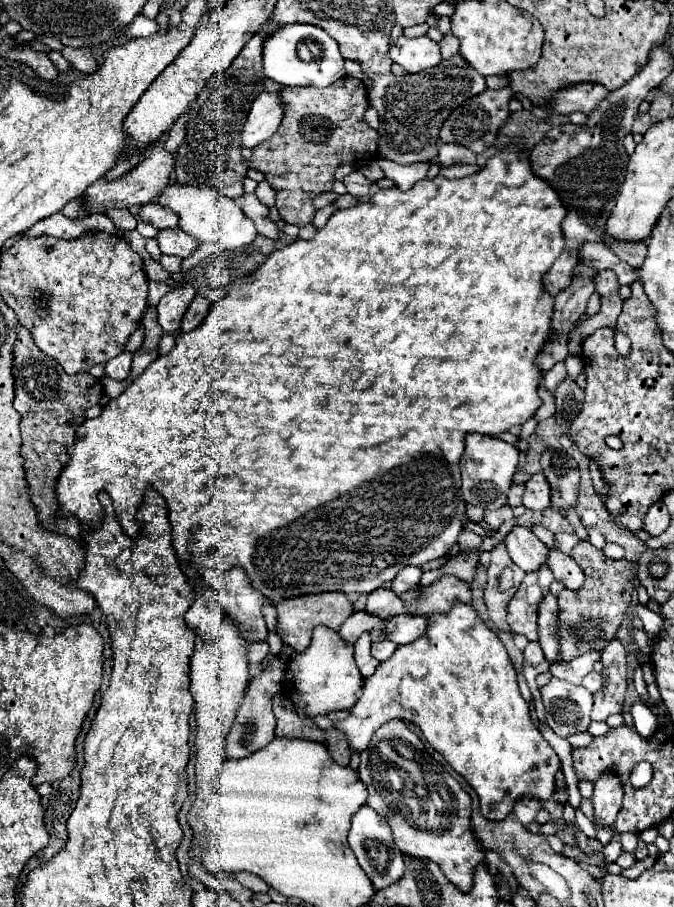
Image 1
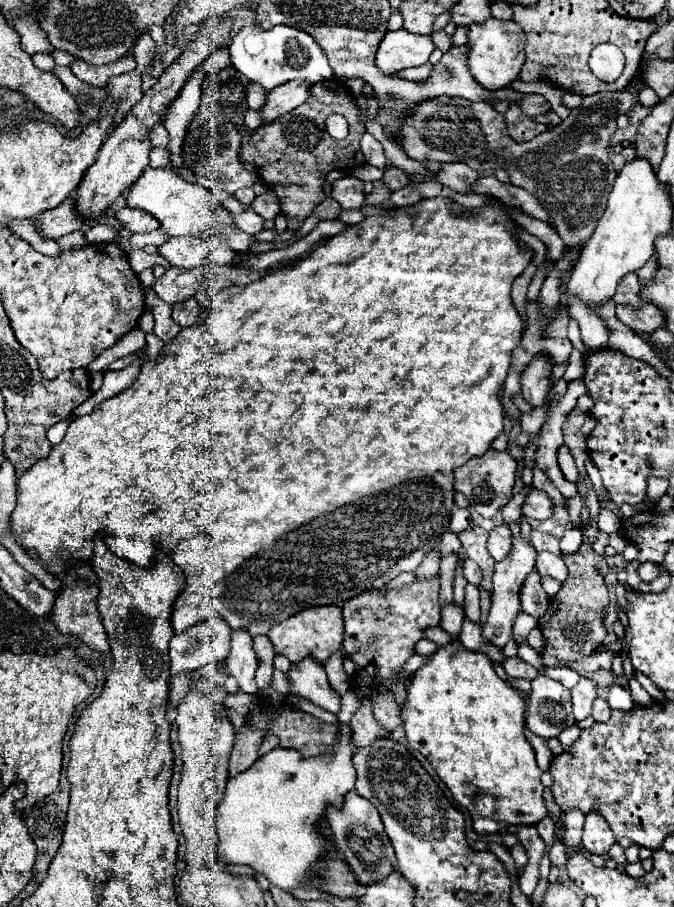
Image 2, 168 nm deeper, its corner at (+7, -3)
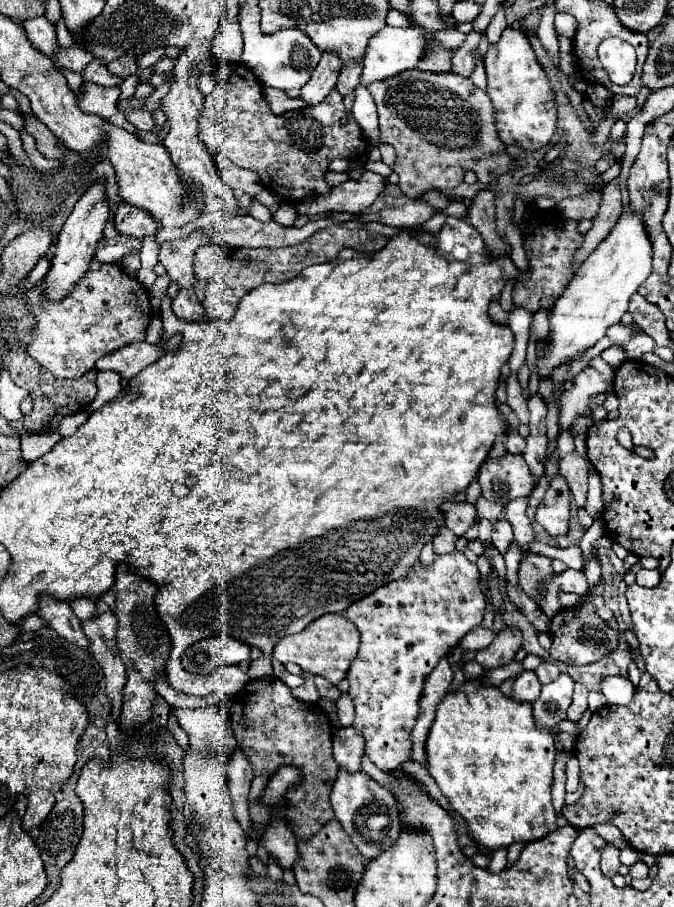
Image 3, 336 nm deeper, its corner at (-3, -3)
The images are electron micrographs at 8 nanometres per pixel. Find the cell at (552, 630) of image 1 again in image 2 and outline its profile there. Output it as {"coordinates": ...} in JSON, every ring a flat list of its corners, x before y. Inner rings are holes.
{"coordinates":[[534,570,528,580,524,580,524,588,520,594,522,600,522,610,530,616,534,616,536,620,540,620,546,612,548,606,548,594,544,592,542,584,540,584,540,574]]}

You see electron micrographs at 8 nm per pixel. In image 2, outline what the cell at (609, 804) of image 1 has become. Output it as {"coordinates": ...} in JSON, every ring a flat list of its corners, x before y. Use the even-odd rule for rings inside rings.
{"coordinates":[[592,810,586,816,584,822,584,834,582,834,582,844,592,852,592,854,606,854,608,848,616,842,610,824,606,822,606,818,598,812]]}

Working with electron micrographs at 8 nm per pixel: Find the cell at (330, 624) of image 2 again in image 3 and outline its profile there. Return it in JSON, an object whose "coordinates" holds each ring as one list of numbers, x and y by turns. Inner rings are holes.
{"coordinates":[[342,614,320,616,318,620,314,620,314,624,310,624,310,628,306,628,306,632,298,632,294,636,288,636,286,640,280,640,270,656,262,656,250,661,247,675,250,680,272,676,271,660,276,658,282,664,286,664,286,662,298,664,304,672,310,672,314,676,322,676,336,686,346,676,352,660,356,658,358,644,360,644,360,632,354,628,354,624,350,624,350,620,344,620]]}

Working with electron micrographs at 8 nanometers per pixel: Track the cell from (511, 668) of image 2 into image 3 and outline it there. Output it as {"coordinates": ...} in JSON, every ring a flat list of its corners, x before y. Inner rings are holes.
{"coordinates":[[532,670,528,672,522,672,516,680,514,680,514,686,512,686,512,694,510,698,516,700,516,702,534,702,538,696,540,696,540,682,536,678,536,674]]}

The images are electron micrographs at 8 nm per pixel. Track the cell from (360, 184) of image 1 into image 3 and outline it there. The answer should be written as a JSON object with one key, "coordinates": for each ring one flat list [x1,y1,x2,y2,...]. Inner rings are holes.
{"coordinates":[[364,172,360,180,346,180,340,186,332,188,324,196,310,196,302,202,298,202,294,208,298,214,316,216,322,212,352,212,362,214,372,202,378,198,378,194,384,190,384,178,374,172]]}

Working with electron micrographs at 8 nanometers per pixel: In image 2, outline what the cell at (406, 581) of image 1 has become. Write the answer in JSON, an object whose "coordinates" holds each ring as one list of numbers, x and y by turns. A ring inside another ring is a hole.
{"coordinates":[[446,531,442,535,443,536,439,540,441,557,453,551,454,553,457,553,457,551,461,547,461,542,460,539,458,538,458,535,450,531]]}

